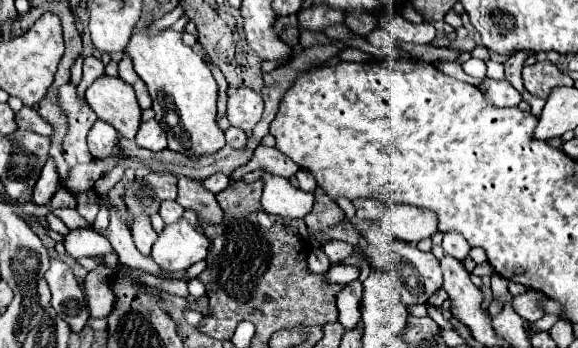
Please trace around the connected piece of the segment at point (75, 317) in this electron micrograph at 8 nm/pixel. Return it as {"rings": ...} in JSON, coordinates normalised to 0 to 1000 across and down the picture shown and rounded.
{"rings":[[[87,741],[80,810],[87,822],[90,879],[100,908],[125,943],[125,954],[138,954],[149,937],[152,885],[145,868],[142,828],[128,799],[121,764],[104,741]]]}

